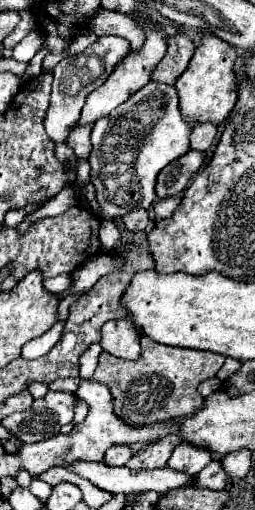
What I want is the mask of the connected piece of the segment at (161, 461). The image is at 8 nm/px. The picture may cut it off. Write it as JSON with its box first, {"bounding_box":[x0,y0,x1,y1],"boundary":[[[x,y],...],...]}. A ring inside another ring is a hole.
{"bounding_box":[126,435,181,470],"boundary":[[[169,435],[167,439],[159,439],[145,449],[141,449],[135,457],[132,457],[126,464],[133,470],[161,469],[167,465],[167,459],[171,457],[173,449],[181,443],[177,435]]]}

